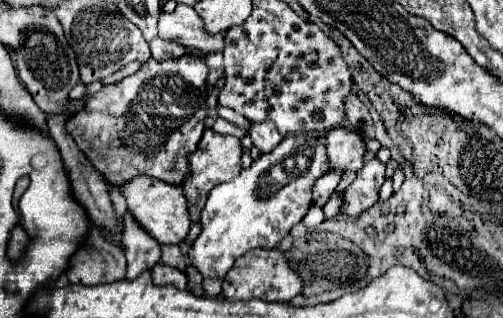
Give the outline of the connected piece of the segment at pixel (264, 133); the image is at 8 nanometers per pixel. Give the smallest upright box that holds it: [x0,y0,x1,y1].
[249,120,281,154]

